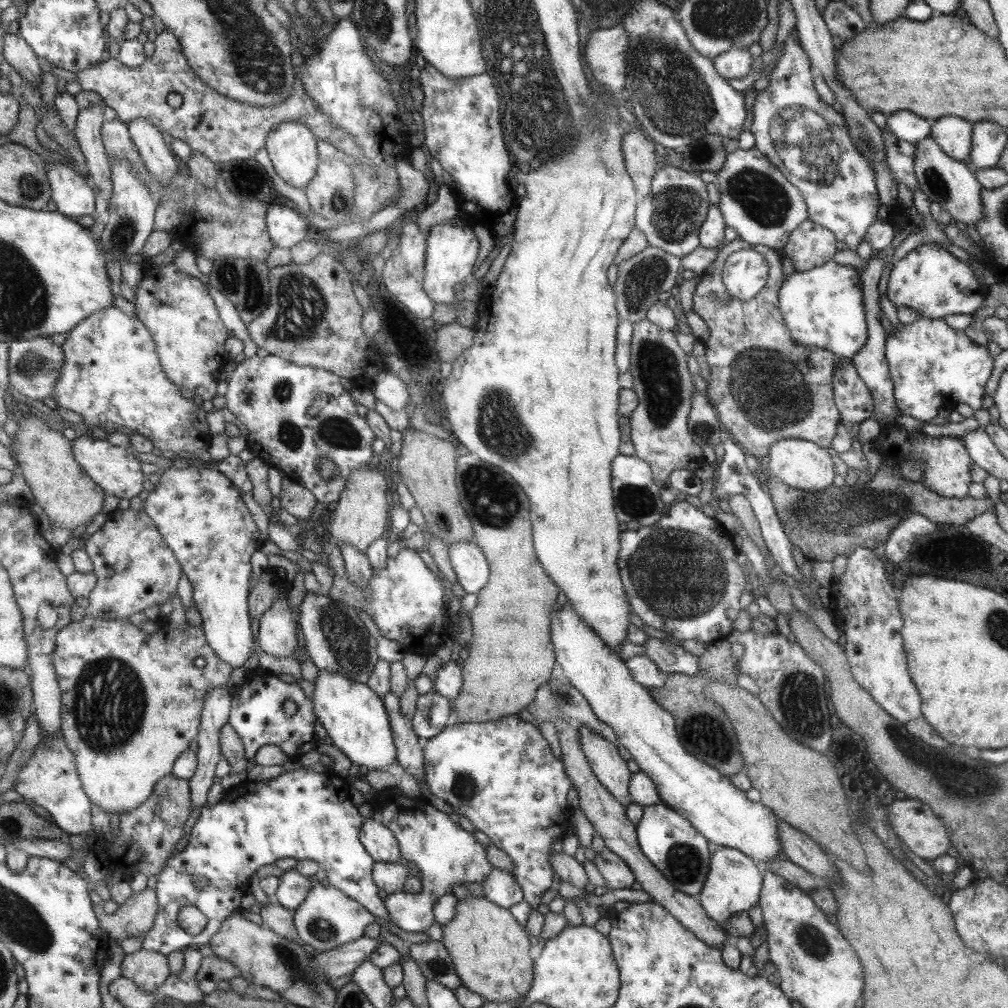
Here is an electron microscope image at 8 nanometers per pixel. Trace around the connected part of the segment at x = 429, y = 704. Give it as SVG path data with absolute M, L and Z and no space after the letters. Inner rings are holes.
M435 690L418 697L411 724L415 733L422 740L427 742L430 738L434 738L453 721L451 703Z

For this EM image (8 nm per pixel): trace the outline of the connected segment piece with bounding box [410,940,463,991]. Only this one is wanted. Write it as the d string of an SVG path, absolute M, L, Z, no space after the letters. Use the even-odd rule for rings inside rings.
M442 941L412 943L410 954L427 980L439 982L453 991L456 986L463 985L456 973L454 961Z

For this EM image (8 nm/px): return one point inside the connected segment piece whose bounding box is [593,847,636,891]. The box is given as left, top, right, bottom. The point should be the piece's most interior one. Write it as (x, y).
(618, 875)

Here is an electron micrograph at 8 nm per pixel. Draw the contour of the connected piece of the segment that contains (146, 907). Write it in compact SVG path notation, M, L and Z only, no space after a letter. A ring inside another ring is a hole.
M146 886L140 892L133 892L112 914L104 910L103 904L94 903L94 910L102 922L102 928L112 939L123 940L130 936L144 938L146 932L154 926L158 914L157 892Z

